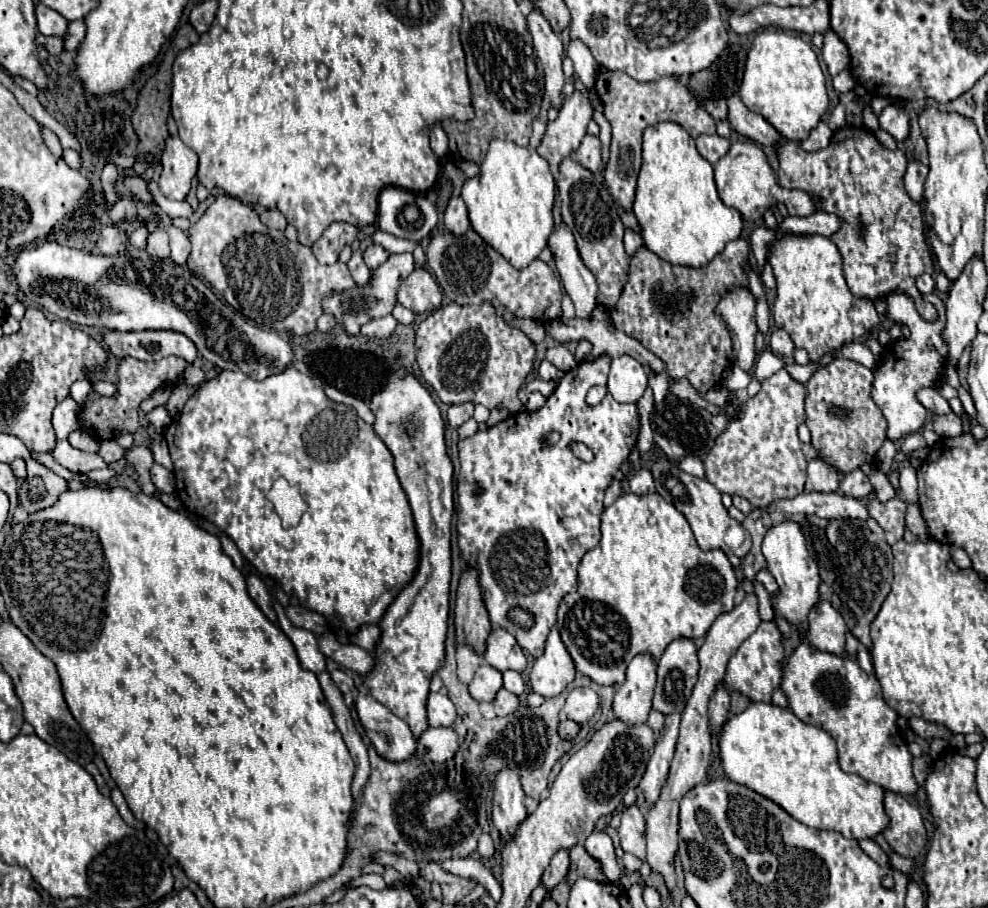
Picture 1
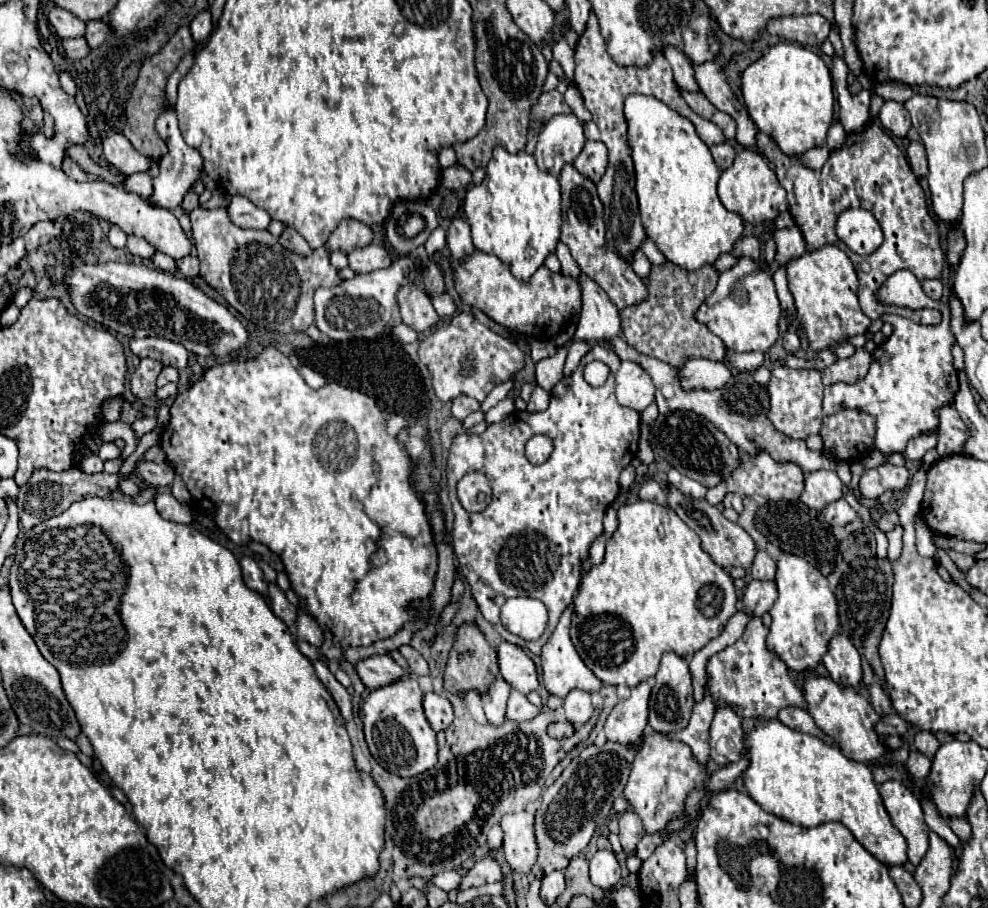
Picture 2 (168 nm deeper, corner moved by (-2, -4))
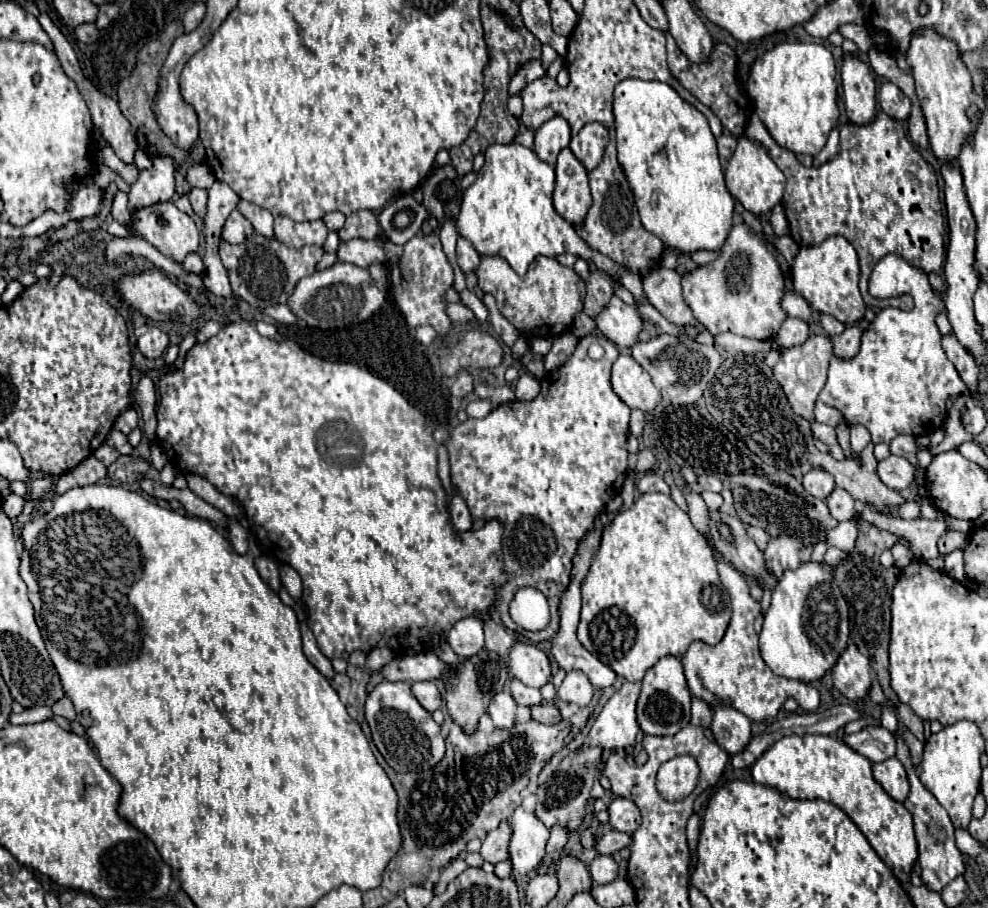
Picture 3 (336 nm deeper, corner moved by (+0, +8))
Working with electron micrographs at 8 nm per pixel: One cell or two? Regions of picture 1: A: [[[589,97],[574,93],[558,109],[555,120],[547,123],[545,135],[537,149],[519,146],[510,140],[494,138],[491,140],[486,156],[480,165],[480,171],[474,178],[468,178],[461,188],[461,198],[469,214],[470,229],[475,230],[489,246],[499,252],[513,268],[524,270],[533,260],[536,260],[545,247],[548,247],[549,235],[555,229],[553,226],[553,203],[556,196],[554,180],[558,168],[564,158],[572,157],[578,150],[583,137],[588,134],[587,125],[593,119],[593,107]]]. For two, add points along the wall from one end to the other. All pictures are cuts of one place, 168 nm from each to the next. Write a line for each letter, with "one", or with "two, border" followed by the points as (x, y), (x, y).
A: two, border (535, 149), (549, 164), (549, 169), (554, 174)

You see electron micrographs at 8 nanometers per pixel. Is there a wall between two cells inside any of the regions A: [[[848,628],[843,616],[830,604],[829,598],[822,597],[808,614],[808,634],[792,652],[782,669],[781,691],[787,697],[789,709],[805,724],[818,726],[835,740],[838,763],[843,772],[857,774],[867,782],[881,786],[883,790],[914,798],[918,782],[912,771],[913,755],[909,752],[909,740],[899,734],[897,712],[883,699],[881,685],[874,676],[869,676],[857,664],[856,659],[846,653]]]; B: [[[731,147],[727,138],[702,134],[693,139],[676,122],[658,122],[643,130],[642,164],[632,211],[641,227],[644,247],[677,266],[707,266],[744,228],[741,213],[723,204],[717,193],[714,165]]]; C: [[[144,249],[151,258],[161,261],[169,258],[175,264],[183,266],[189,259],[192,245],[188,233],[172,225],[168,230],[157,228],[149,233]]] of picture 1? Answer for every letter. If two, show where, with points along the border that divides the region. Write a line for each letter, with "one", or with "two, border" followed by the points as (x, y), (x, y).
A: two, border (803, 639), (816, 649), (847, 657)
B: two, border (695, 139), (696, 149), (713, 165)
C: two, border (168, 230), (169, 244), (169, 257)

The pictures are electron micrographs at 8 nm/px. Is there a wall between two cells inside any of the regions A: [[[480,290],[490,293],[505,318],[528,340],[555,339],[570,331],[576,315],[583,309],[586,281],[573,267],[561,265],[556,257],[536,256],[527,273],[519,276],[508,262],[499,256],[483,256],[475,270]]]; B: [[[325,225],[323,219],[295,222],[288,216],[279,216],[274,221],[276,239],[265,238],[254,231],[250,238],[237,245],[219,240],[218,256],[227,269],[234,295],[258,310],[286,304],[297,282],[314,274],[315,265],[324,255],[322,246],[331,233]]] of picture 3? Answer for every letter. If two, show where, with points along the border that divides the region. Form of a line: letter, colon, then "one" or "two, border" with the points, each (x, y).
A: one
B: two, border (276, 239), (294, 248), (306, 244), (319, 245), (321, 247)

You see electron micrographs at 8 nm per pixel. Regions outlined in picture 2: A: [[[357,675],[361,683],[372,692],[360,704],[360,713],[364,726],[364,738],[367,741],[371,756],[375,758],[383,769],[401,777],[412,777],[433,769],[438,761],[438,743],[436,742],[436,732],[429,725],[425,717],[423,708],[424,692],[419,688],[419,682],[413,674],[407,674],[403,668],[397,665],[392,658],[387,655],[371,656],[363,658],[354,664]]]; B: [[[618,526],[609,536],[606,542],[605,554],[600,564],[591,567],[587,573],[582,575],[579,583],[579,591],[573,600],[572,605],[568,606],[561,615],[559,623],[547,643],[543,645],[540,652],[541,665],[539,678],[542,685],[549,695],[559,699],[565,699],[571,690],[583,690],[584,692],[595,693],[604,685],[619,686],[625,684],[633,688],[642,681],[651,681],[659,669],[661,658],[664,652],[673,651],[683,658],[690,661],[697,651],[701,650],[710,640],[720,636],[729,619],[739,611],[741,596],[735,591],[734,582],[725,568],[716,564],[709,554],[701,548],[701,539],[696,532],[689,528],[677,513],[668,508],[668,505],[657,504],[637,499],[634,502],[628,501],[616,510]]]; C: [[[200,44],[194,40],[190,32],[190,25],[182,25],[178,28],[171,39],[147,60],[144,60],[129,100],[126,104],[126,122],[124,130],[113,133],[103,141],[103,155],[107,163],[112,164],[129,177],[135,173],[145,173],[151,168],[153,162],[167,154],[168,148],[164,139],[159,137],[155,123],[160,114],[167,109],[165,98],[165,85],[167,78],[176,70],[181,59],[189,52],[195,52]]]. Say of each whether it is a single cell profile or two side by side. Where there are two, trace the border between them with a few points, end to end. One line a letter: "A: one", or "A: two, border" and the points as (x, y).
A: two, border (406, 673), (388, 683), (380, 685), (372, 691)
B: two, border (572, 605), (573, 610), (569, 624), (571, 643), (584, 665), (603, 685)
C: two, border (120, 132), (141, 154), (145, 155), (152, 162)

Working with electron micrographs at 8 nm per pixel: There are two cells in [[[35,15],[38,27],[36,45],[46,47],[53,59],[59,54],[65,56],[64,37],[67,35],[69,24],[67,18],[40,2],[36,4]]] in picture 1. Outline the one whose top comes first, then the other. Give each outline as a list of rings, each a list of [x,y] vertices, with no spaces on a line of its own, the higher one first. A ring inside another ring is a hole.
[[[37,2],[35,15],[38,33],[41,33],[42,36],[65,37],[67,35],[69,21],[62,14],[59,14],[59,11]]]
[[[38,33],[36,37],[36,45],[46,47],[49,55],[51,55],[53,59],[55,56],[59,56],[59,54],[65,56],[64,42],[64,37],[42,36],[41,33]]]

